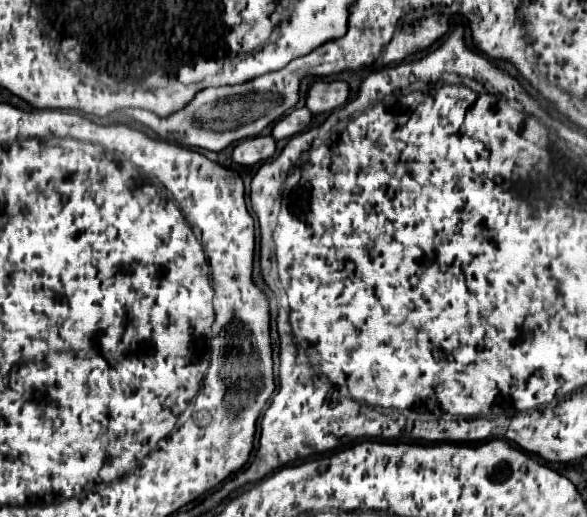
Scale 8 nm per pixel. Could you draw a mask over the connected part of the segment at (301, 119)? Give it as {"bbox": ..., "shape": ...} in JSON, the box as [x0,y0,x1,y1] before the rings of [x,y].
{"bbox":[271,108,311,140],"shape":[[[295,108],[295,110],[291,110],[287,116],[283,116],[281,120],[277,120],[277,122],[273,124],[271,136],[273,136],[275,140],[291,138],[291,136],[303,132],[309,122],[311,122],[311,112],[309,112],[307,108]]]}

